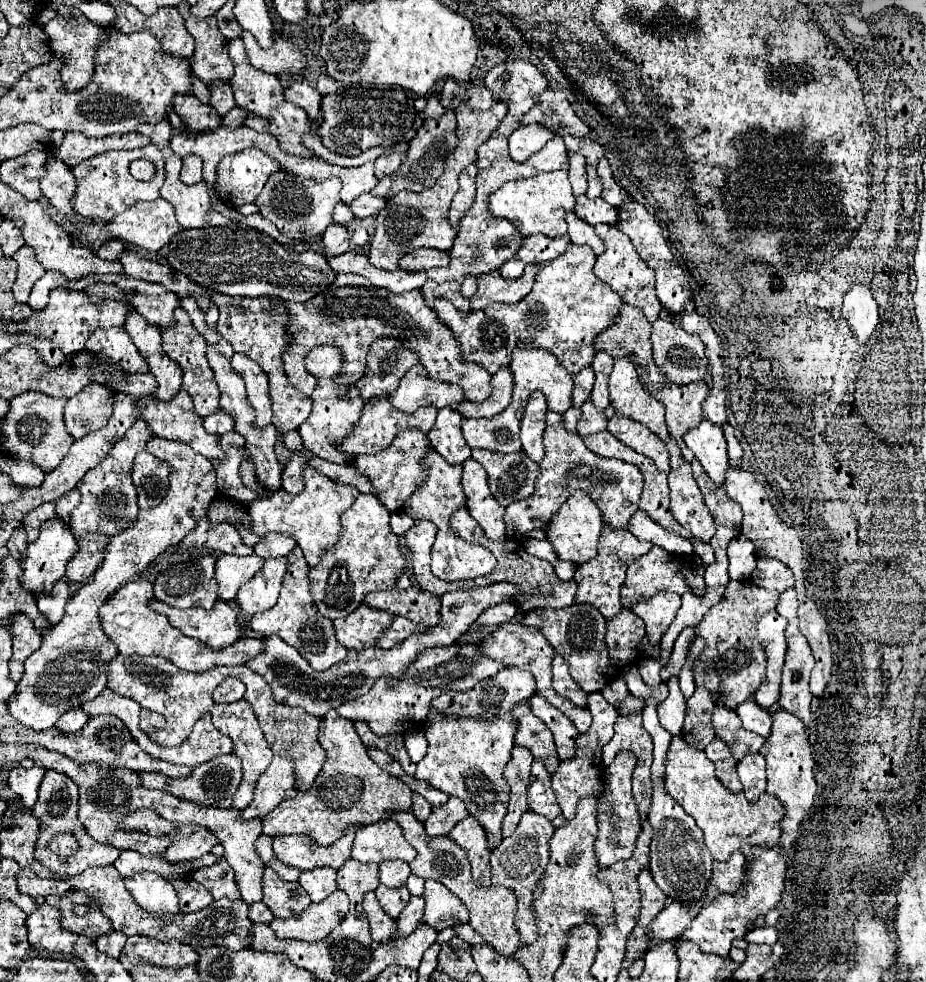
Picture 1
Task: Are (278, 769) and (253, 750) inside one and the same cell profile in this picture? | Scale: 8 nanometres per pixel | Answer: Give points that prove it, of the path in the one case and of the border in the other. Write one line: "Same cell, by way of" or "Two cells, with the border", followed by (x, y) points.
Two cells, with the border (241, 810), (252, 802), (256, 783), (260, 775), (266, 770), (266, 767), (272, 762), (275, 754)

